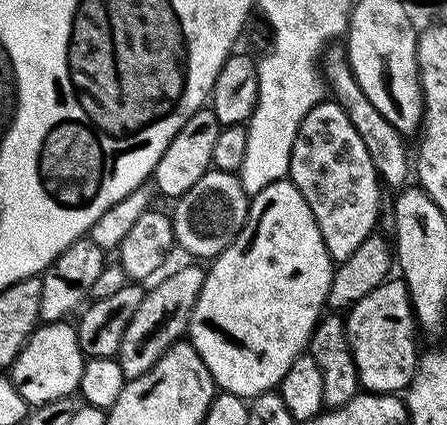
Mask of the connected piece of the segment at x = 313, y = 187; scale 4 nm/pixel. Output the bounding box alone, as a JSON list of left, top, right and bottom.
[288,103,383,264]

